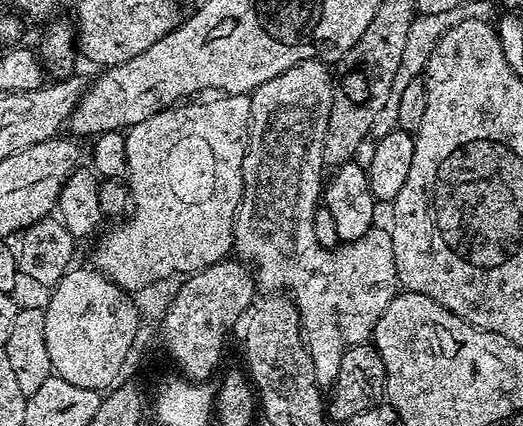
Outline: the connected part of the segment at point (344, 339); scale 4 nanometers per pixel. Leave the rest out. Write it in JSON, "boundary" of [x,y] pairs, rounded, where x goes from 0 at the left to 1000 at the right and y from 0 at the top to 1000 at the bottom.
{"boundary":[[[610,138],[579,143],[554,157],[554,167],[539,167],[539,176],[501,195],[480,218],[480,230],[489,237],[489,312],[476,303],[474,322],[489,322],[489,331],[558,331],[558,359],[551,359],[543,378],[512,378],[512,387],[495,387],[495,397],[505,397],[505,406],[497,406],[505,425],[528,425],[528,453],[520,453],[520,462],[505,462],[505,453],[467,444],[467,465],[459,472],[444,535],[449,601],[486,634],[491,671],[512,692],[556,697],[570,721],[581,810],[593,824],[600,880],[616,908],[631,908],[642,897],[658,826],[671,810],[694,810],[709,793],[730,730],[738,730],[761,685],[750,552],[740,535],[713,533],[681,566],[652,573],[641,585],[620,585],[600,552],[600,495],[616,448],[604,441],[597,350],[574,350],[566,331],[623,326],[623,289],[631,279],[639,207],[639,181],[627,174],[627,162],[629,155]]]}

